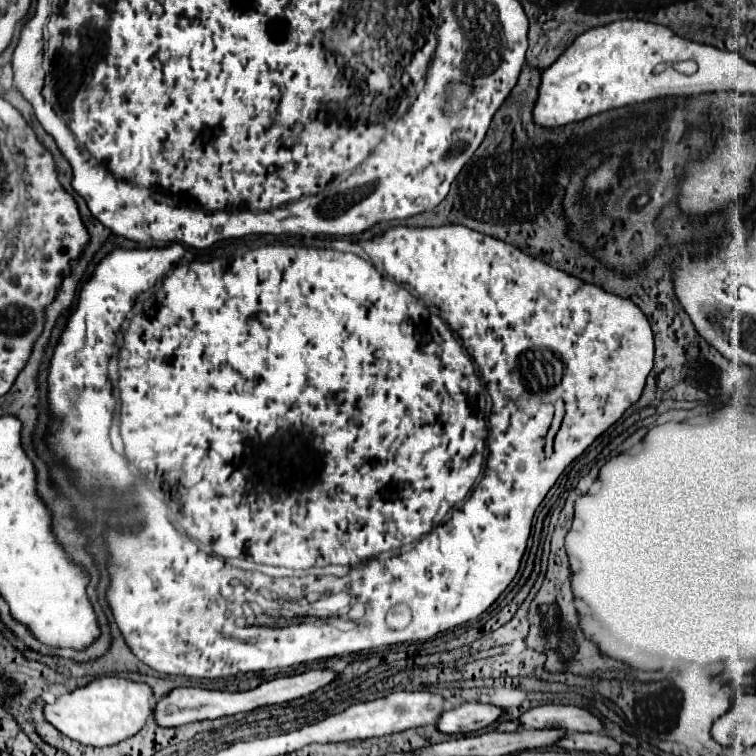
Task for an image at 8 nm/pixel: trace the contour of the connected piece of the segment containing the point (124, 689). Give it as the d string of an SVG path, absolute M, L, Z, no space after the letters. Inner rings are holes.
M99 676L87 686L61 696L55 704L47 704L45 716L59 732L85 746L113 746L135 736L153 718L153 710L155 696L149 684L119 676Z

